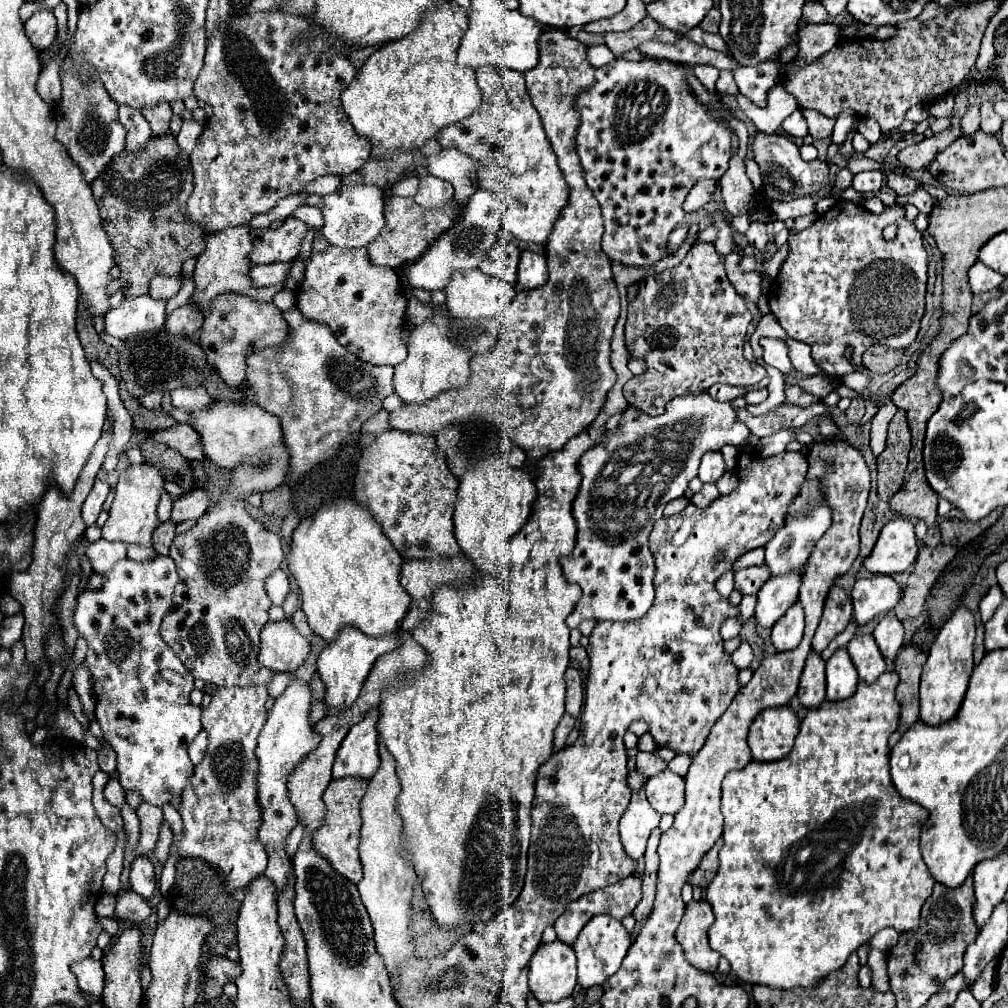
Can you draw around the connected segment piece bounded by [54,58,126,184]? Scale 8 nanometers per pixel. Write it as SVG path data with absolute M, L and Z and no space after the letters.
M64 60L66 72L62 74L62 100L54 110L58 132L56 140L64 144L74 164L82 170L82 176L88 184L96 180L102 170L124 150L126 130L118 122L118 104L110 100L106 88L98 80L86 80L72 74L72 62Z

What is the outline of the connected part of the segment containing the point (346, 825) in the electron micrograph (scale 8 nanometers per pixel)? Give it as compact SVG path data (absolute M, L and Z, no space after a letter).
M342 778L332 780L332 784L324 792L326 818L324 824L314 832L314 848L326 856L336 872L346 876L350 882L358 884L362 878L362 866L358 858L358 838L360 838L360 800L366 792L368 780L362 778Z

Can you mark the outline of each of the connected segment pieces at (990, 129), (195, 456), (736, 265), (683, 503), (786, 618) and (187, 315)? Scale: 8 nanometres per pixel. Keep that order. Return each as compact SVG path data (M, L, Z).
M984 102L982 104L982 122L980 122L980 130L986 134L996 134L1002 128L1002 118L994 112L994 102Z
M174 424L172 428L166 430L156 430L152 432L152 438L156 442L162 442L174 450L178 450L186 460L202 460L202 448L198 442L198 434L190 424Z
M732 252L732 254L728 254L726 256L726 274L728 274L728 280L730 280L730 284L734 286L734 290L740 294L740 296L744 296L744 298L748 298L750 302L754 302L756 304L756 308L758 308L758 300L760 300L760 296L762 296L762 282L760 282L760 276L758 274L752 274L752 272L742 272L740 270L740 254L736 254L736 252Z
M680 496L680 498L676 498L676 500L672 500L666 508L664 508L664 516L674 516L674 514L678 514L678 512L682 512L686 506L690 504L690 500L686 498L686 496Z
M796 602L772 628L772 644L778 652L792 650L800 644L804 632L804 612L800 602Z
M190 304L176 308L172 314L166 316L166 324L164 330L174 334L174 336L196 336L196 332L202 326L202 312Z

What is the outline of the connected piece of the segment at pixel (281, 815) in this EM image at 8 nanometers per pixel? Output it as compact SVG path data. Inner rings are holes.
M292 678L290 686L284 690L282 696L276 698L272 710L268 712L266 724L260 730L258 746L256 746L256 758L258 758L256 788L258 788L258 804L262 810L258 838L264 844L266 854L268 854L268 866L264 870L264 876L274 882L278 896L294 878L292 858L286 852L286 838L288 838L290 830L296 826L296 812L288 800L286 782L288 782L288 776L294 772L296 764L302 762L302 758L320 744L320 736L310 730L312 726L308 722L310 702L312 700L310 700L308 684L302 684L296 678Z

